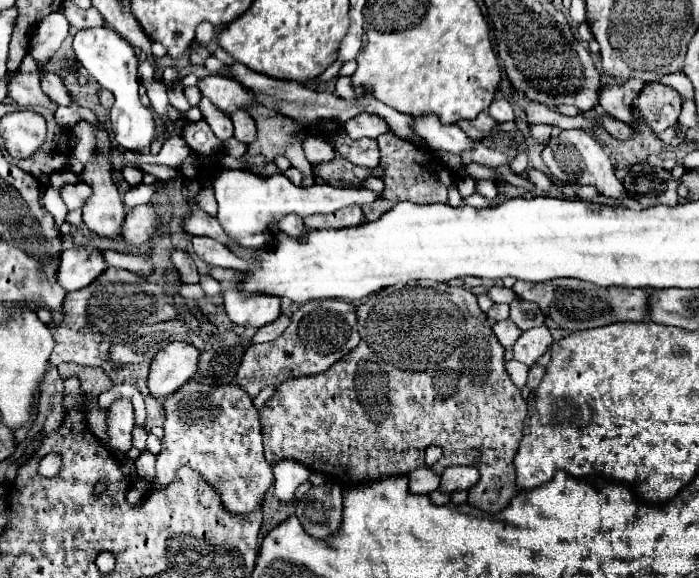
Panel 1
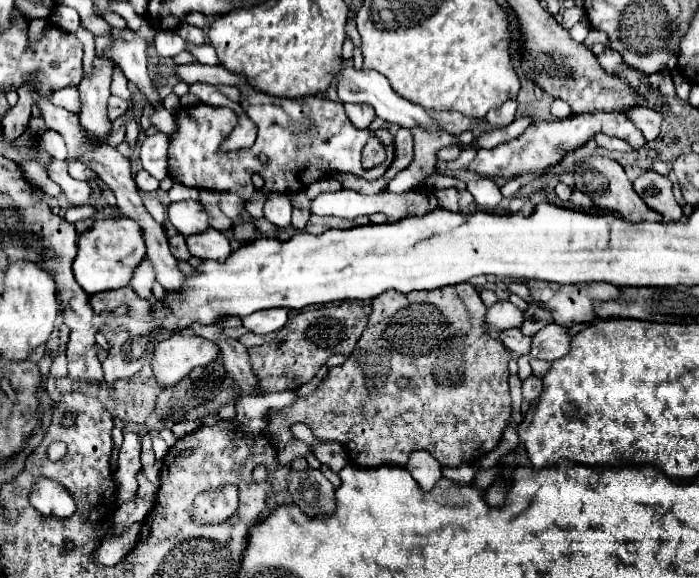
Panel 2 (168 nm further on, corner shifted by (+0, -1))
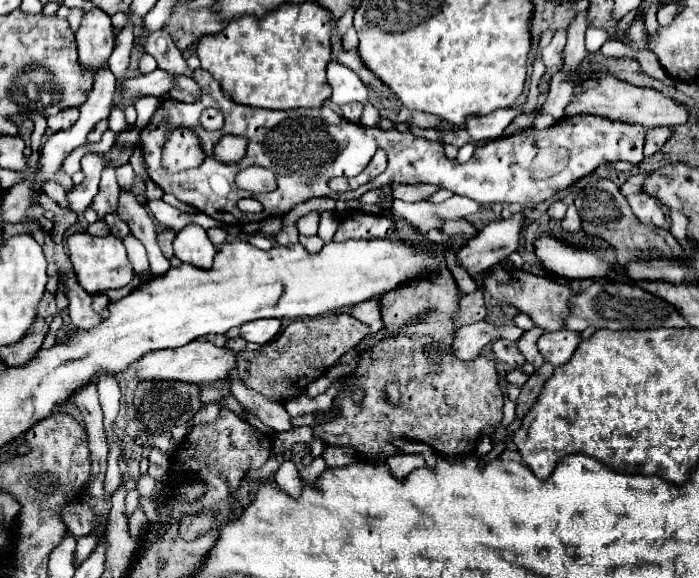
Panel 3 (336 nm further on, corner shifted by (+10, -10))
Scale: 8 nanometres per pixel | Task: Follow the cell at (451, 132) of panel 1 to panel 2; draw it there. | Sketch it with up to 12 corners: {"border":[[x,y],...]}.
{"border":[[344,67],[342,103],[368,103],[400,127],[440,129],[378,71]]}

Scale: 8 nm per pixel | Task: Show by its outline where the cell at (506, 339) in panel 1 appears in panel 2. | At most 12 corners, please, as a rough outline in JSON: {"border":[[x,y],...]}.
{"border":[[506,329],[500,341],[516,355],[530,353],[532,339],[520,329]]}

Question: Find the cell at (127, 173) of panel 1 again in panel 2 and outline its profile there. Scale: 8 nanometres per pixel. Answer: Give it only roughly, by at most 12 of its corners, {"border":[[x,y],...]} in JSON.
{"border":[[138,171],[136,185],[140,191],[156,191],[160,181],[146,171]]}

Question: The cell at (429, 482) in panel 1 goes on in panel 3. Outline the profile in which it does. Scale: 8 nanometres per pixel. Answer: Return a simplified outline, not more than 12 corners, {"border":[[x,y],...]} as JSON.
{"border":[[396,454],[388,466],[396,480],[424,466],[420,454]]}

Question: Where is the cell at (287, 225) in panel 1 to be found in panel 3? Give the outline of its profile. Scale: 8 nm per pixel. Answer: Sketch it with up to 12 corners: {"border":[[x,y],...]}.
{"border":[[316,212],[298,218],[300,234],[316,234]]}

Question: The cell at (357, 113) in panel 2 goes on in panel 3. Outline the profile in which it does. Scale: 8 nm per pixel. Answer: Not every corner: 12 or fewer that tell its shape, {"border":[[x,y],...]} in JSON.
{"border":[[346,104],[342,116],[360,124],[362,104]]}

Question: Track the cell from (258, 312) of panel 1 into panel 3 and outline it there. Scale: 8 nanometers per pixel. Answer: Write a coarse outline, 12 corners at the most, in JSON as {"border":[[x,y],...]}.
{"border":[[252,320],[240,328],[246,342],[266,344],[280,332],[282,322]]}

